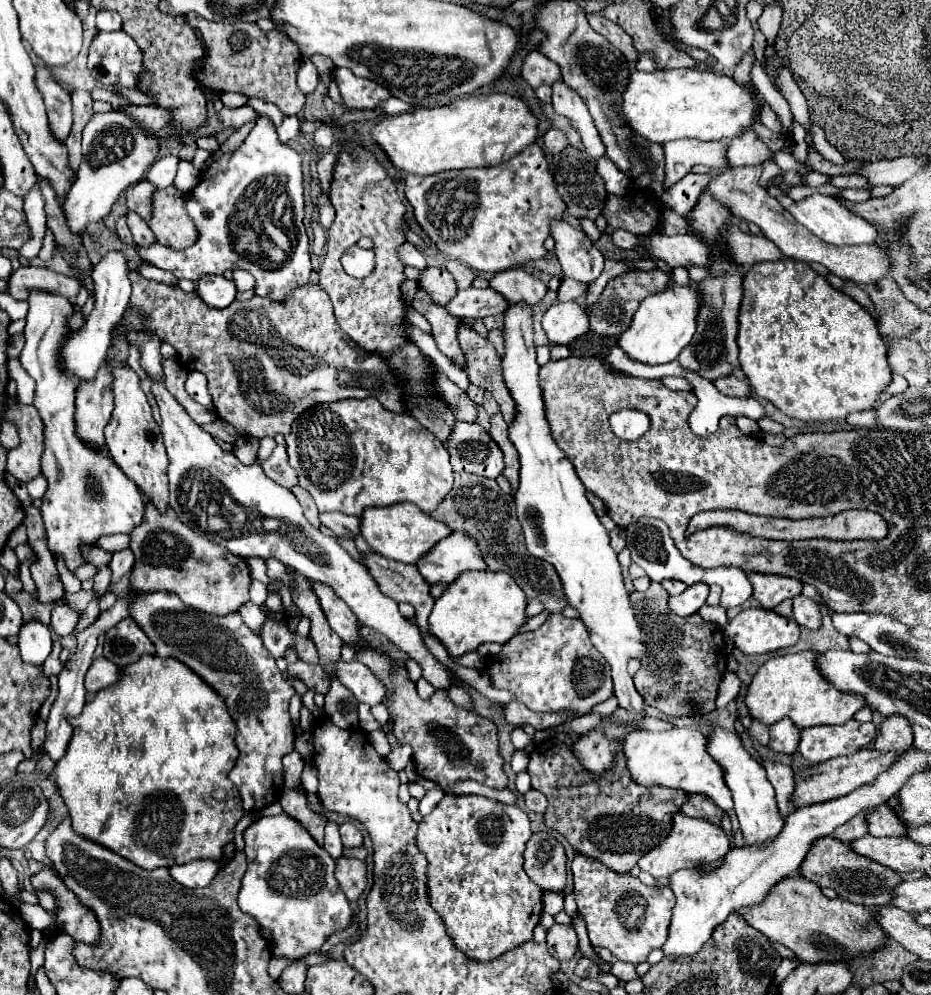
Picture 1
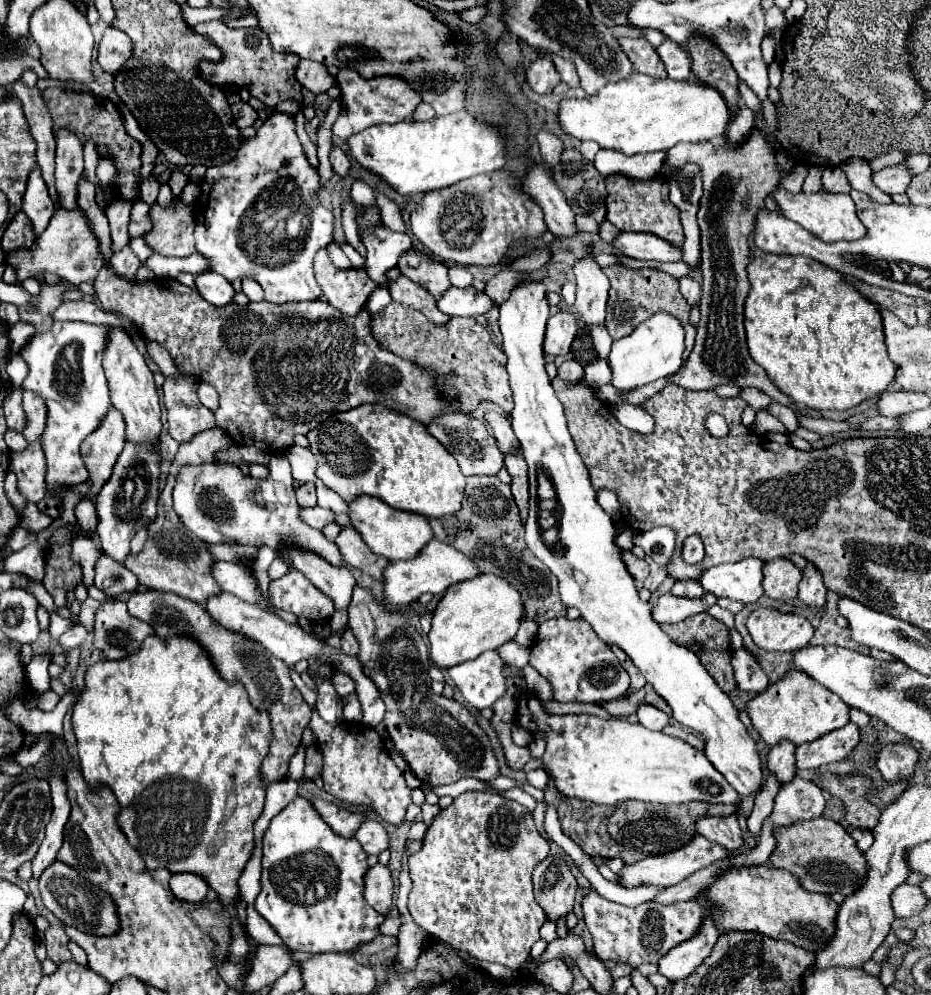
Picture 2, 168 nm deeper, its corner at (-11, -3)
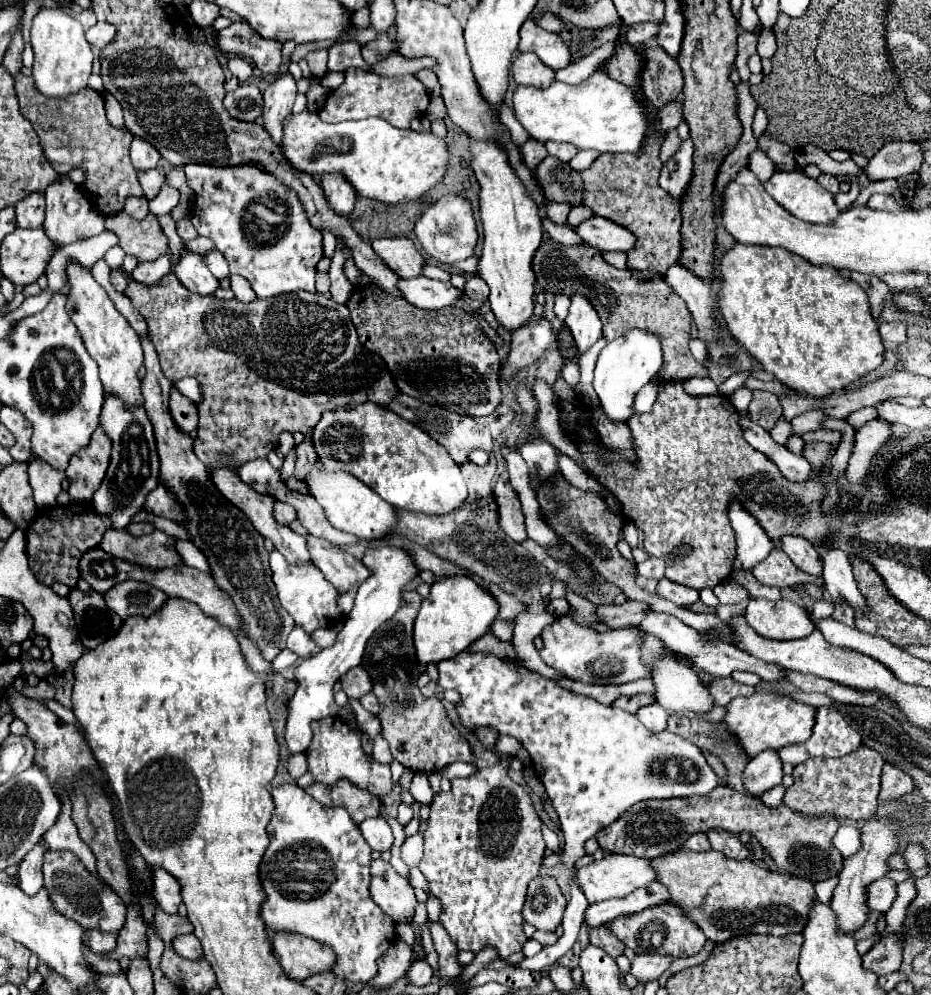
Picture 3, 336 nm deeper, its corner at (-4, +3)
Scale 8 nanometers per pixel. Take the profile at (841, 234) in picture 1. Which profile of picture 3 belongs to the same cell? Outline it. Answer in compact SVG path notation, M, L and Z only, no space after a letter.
M802 170L776 172L764 184L764 188L780 206L800 220L828 224L840 216L840 208L836 206L834 196L816 180L808 178Z

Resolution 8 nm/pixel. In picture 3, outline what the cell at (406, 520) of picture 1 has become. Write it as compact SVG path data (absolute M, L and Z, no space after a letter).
M314 462L314 466L310 468L310 472L308 472L308 476L306 476L304 482L308 486L308 492L324 508L326 518L338 530L350 532L350 534L354 534L354 536L370 542L370 540L382 538L384 534L390 534L392 528L396 526L394 508L388 506L388 502L384 502L378 494L374 494L372 490L368 490L368 486L364 486L364 482L360 482L358 478L352 478L352 474L344 474L344 472L326 474L322 470L322 464Z

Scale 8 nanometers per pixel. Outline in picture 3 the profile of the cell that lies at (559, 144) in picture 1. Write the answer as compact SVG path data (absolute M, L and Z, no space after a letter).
M528 140L522 148L520 148L520 154L522 154L522 162L524 166L528 166L530 170L534 170L546 156L548 156L548 150L544 144L536 142L536 140Z

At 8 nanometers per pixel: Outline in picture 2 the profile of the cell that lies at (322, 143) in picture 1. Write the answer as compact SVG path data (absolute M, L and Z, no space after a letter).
M333 144L329 158L331 158L331 164L333 164L333 168L335 168L339 174L345 174L345 172L347 172L347 168L349 168L349 164L351 164L351 162L349 162L347 154L343 152L343 148L341 148L339 144Z

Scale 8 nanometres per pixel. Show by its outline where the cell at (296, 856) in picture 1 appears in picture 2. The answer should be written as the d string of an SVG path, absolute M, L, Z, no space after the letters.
M297 796L271 820L269 830L263 836L263 874L255 910L295 952L349 952L361 942L371 942L379 934L379 924L385 918L363 898L363 874L367 872L365 858L367 854L355 838L343 840L341 836L335 836L323 818L319 818L311 808L311 802Z

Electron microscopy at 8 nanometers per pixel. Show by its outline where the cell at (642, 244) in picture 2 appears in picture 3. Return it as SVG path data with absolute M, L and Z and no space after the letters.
M592 216L580 222L578 226L574 226L574 232L582 238L584 244L600 252L612 252L612 250L626 252L634 246L634 236L630 234L630 230L602 216Z

